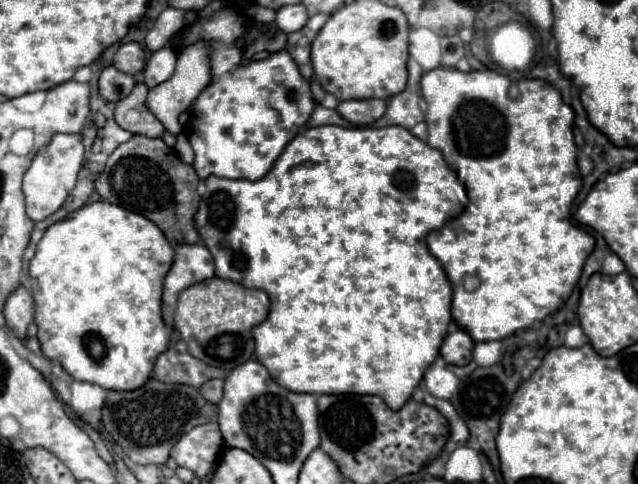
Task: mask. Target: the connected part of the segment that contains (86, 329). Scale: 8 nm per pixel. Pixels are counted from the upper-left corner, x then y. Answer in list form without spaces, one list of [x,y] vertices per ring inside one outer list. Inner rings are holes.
[[[91,202],[47,228],[29,264],[35,296],[35,324],[41,352],[59,360],[75,380],[97,384],[105,390],[141,388],[153,374],[155,360],[169,348],[171,328],[161,318],[163,278],[173,264],[173,248],[163,232],[145,216],[111,202]]]

